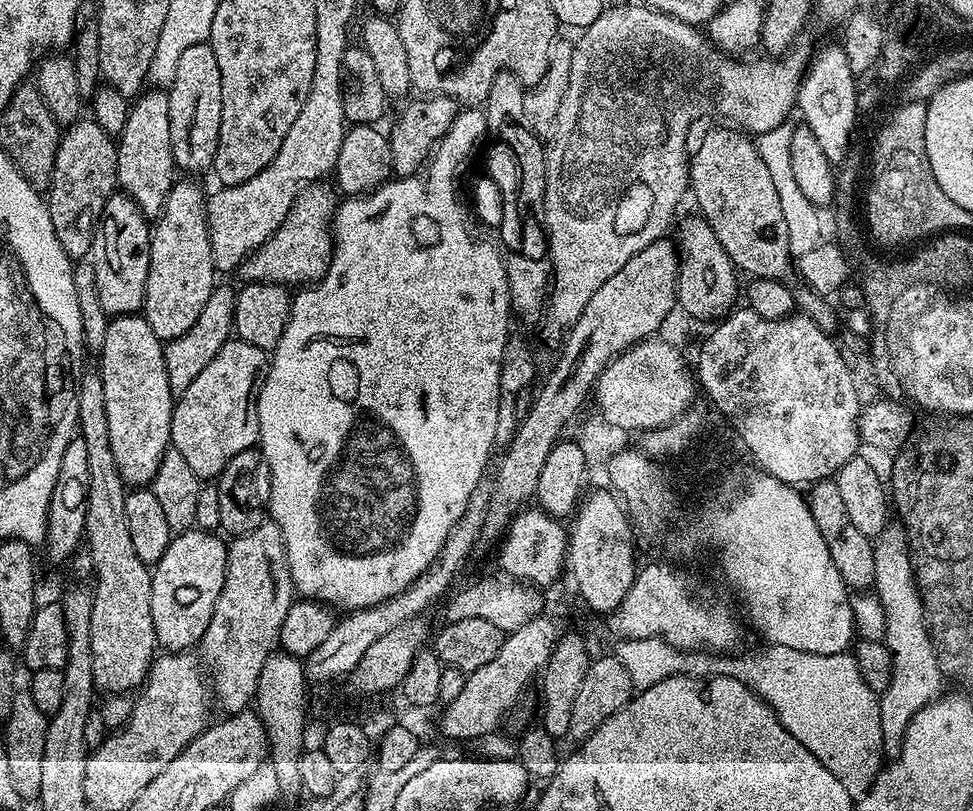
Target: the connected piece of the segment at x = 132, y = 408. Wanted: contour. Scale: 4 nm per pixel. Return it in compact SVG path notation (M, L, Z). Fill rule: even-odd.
M143 315L118 316L108 321L106 342L99 350L98 359L120 476L128 486L151 485L172 439L174 397L166 378L164 344L150 330Z

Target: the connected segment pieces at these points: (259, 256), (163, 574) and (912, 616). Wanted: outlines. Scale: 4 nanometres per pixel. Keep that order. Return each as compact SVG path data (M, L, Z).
M312 184L301 189L291 206L283 225L258 251L240 266L238 272L243 281L253 283L308 286L319 283L327 274L332 263L334 236L331 224L335 215L336 201L320 184Z
M195 526L187 532L177 532L173 535L170 546L166 546L166 554L162 554L162 558L151 569L150 618L154 618L157 645L169 653L184 654L195 649L202 634L206 634L206 626L210 626L210 614L214 614L214 602L218 602L218 594L222 590L228 569L228 544L218 537L211 532L202 532Z
M885 534L879 537L874 547L874 593L880 599L880 608L884 611L883 643L888 645L892 656L893 684L888 695L880 700L880 721L882 722L883 751L889 757L900 754L900 745L904 743L904 735L911 724L916 708L936 693L937 670L939 664L937 650L932 643L928 629L923 602L919 590L913 583L911 558L906 551L906 544L899 536Z

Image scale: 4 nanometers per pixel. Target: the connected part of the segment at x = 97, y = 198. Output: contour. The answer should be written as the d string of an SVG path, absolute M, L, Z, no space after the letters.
M81 118L63 129L60 145L54 158L52 182L46 189L46 203L50 222L54 222L54 234L58 234L58 242L62 242L62 250L66 250L66 254L72 257L73 261L83 261L91 253L97 227L104 216L104 204L117 191L118 154L116 146L117 141L108 136L106 130L102 130L102 126L98 126L92 118Z

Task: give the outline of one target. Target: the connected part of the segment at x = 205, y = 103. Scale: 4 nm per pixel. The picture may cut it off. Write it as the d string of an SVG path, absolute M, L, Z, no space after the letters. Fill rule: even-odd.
M205 42L198 46L189 46L182 53L182 59L178 62L178 74L174 74L167 94L170 106L170 146L177 169L184 174L209 171L216 157L222 126L222 74L218 74L218 58L214 58L211 43Z

